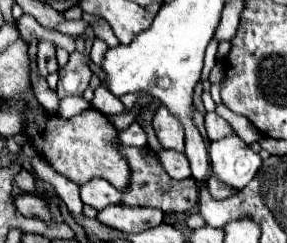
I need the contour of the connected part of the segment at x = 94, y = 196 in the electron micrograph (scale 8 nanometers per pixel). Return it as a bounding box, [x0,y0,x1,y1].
[81,179,121,211]

